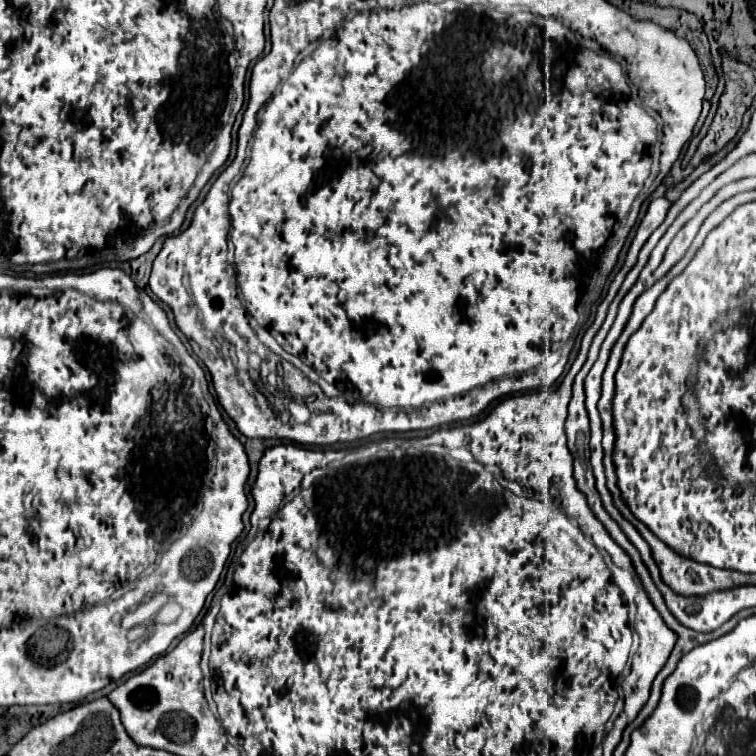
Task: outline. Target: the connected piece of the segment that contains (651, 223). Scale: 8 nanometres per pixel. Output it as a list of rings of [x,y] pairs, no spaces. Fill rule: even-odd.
[[[657,198],[657,200],[653,200],[649,204],[649,210],[647,210],[645,218],[641,220],[641,224],[637,228],[637,234],[635,234],[635,238],[631,242],[631,248],[627,252],[627,260],[623,264],[623,270],[631,270],[635,266],[641,246],[647,242],[647,238],[653,234],[653,230],[657,230],[657,226],[665,220],[671,206],[673,206],[673,202],[669,202],[667,198]]]

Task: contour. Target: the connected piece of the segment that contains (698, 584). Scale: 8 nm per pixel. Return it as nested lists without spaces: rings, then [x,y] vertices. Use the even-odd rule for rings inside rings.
[[[635,520],[633,524],[641,532],[641,536],[649,542],[649,546],[653,550],[653,556],[655,556],[655,562],[659,564],[659,570],[661,570],[661,576],[663,576],[665,584],[671,586],[677,594],[683,594],[683,596],[705,596],[707,592],[713,592],[713,590],[729,590],[729,588],[747,584],[749,576],[743,576],[743,572],[727,572],[727,570],[711,568],[709,564],[699,564],[695,560],[687,560],[685,556],[679,556],[675,550],[667,548],[667,544],[663,544],[645,524],[639,524],[639,520]]]

